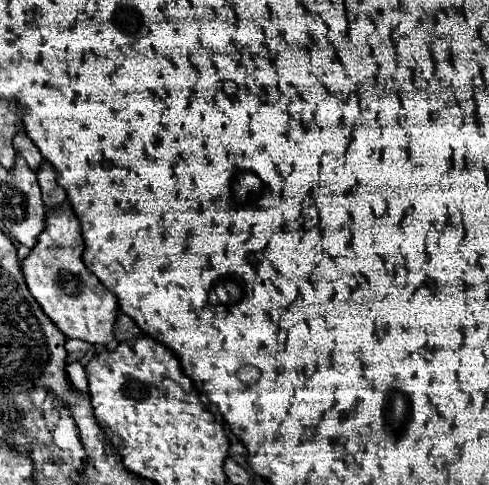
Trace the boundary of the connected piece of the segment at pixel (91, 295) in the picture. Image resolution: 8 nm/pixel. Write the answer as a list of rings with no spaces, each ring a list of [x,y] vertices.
[[[71,206],[47,212],[47,228],[39,236],[37,248],[21,262],[27,288],[39,302],[41,310],[67,336],[89,344],[109,344],[115,338],[115,320],[119,314],[117,296],[107,290],[99,278],[89,272],[81,260],[85,242],[81,224]]]

